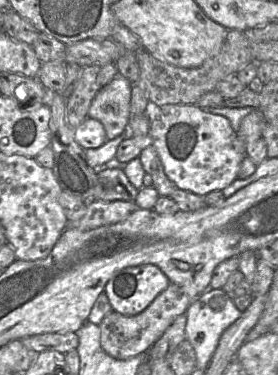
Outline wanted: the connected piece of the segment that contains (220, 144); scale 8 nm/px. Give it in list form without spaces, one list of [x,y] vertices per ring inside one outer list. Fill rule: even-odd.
[[[164,105],[160,107],[159,115],[150,124],[148,142],[150,142],[155,148],[164,167],[165,174],[177,186],[177,188],[192,192],[202,197],[205,197],[208,193],[213,191],[222,191],[230,184],[232,184],[238,178],[241,162],[246,156],[246,145],[233,130],[230,121],[224,116],[205,112],[203,109],[197,107],[196,105]]]

